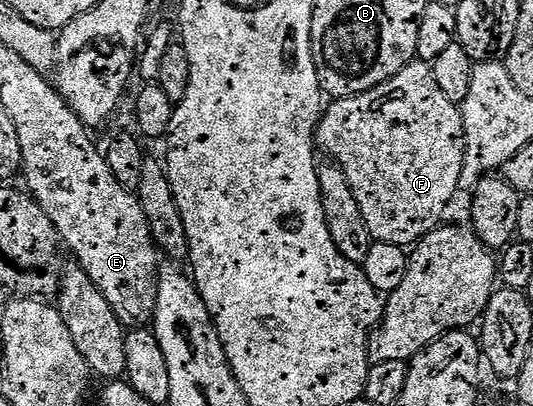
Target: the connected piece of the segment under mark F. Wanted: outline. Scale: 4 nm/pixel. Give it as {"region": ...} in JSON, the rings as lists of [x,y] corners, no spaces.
{"region":[[[414,61],[395,77],[375,85],[370,91],[364,91],[358,95],[352,95],[346,99],[333,99],[332,102],[324,108],[321,121],[317,125],[315,132],[315,143],[318,148],[321,147],[330,155],[332,162],[341,168],[341,172],[347,177],[351,185],[351,193],[355,193],[355,201],[363,213],[363,221],[369,230],[370,240],[379,243],[390,243],[399,245],[406,249],[412,248],[417,240],[422,239],[424,235],[430,235],[436,227],[442,226],[445,210],[449,207],[449,202],[453,199],[453,194],[458,194],[460,185],[460,171],[463,169],[463,159],[465,153],[464,143],[464,125],[459,114],[458,104],[452,103],[447,99],[443,90],[439,89],[439,84],[435,79],[432,66],[428,62]]]}

